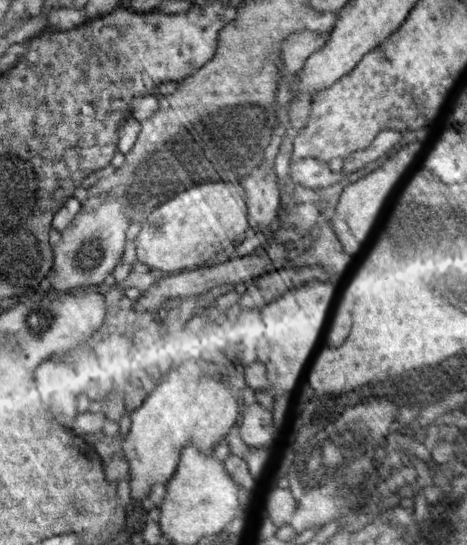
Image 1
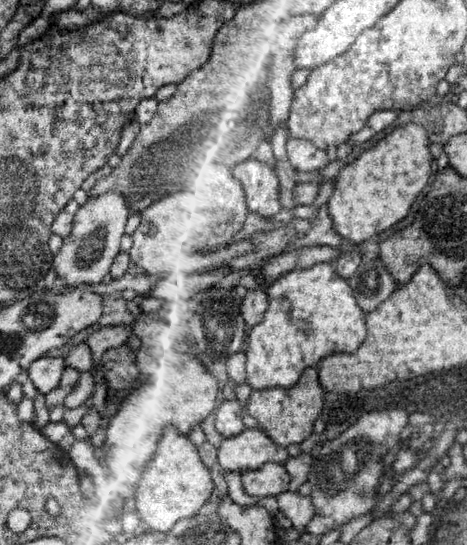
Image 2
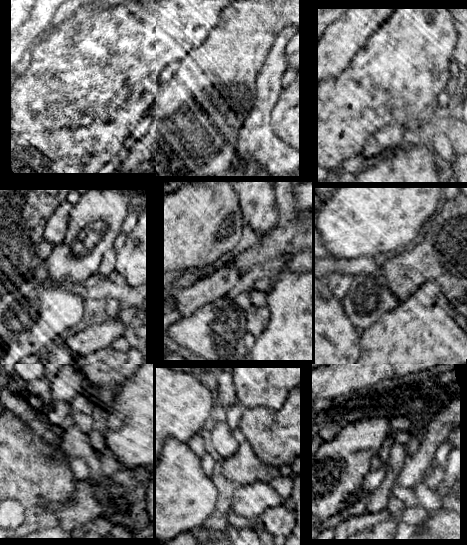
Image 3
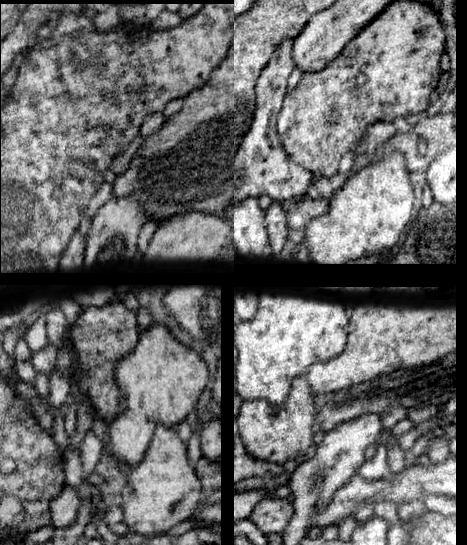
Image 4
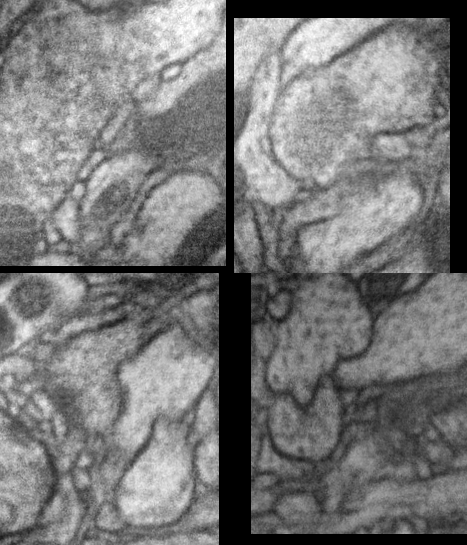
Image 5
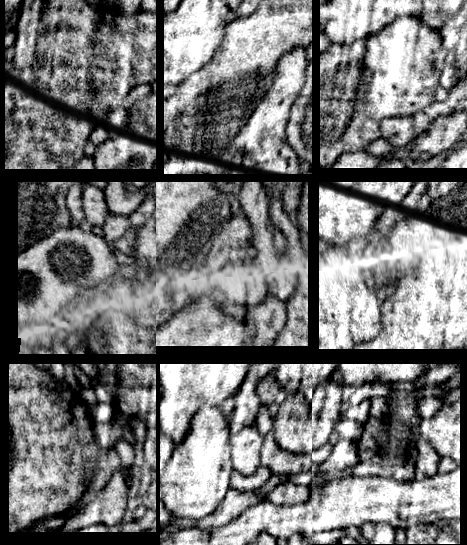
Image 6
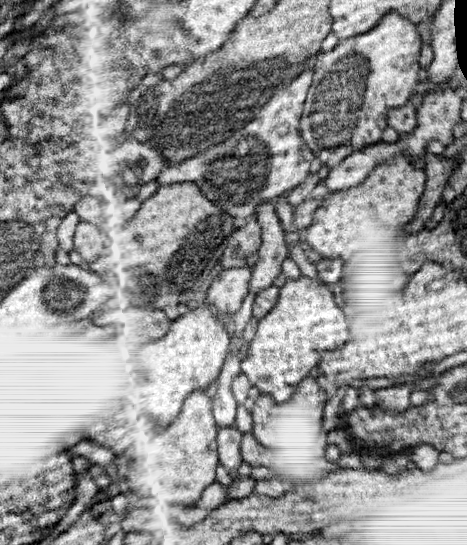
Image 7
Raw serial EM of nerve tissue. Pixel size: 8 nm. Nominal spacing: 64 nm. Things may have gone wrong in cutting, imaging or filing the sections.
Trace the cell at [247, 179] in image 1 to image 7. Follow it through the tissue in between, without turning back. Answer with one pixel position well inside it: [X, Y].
[265, 273]

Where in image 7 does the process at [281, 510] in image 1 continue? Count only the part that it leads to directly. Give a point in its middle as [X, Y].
[275, 488]

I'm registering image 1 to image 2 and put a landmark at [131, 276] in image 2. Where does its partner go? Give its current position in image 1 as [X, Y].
[135, 276]

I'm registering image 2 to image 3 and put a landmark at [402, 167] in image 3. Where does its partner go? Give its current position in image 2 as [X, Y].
[394, 146]

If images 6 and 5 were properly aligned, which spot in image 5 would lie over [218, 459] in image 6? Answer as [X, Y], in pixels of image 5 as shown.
[181, 468]

